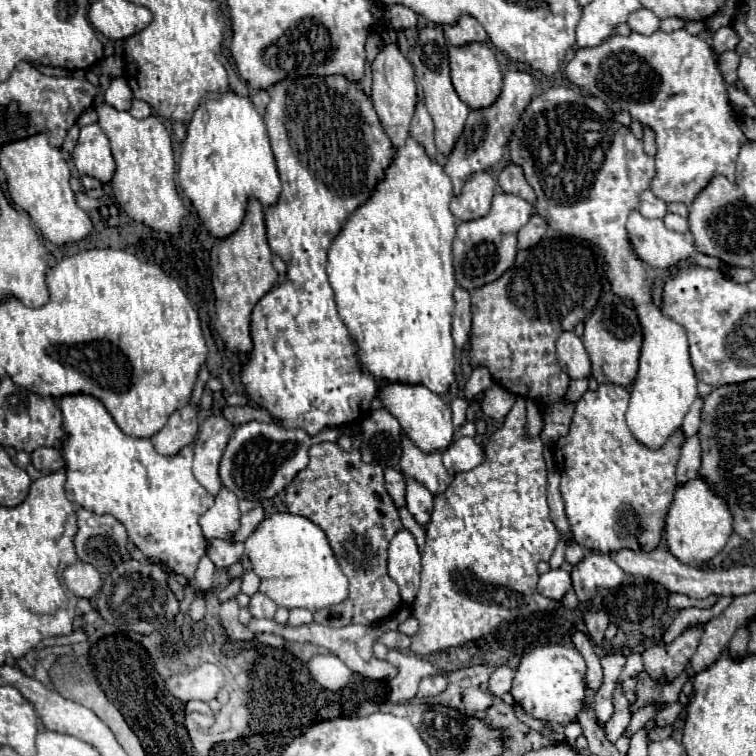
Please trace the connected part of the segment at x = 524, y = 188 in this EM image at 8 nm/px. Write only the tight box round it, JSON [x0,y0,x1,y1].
[499,164,535,202]

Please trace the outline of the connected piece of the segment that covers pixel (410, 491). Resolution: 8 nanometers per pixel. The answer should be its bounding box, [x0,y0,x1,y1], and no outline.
[407,478,433,526]

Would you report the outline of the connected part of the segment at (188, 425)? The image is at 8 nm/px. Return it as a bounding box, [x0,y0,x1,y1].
[151,406,199,456]

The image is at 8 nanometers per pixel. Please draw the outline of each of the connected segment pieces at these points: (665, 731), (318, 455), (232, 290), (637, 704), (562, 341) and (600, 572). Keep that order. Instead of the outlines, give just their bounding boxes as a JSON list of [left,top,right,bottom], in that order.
[[645,720,673,740],[285,434,403,628],[211,200,277,354],[629,672,667,712],[557,332,591,380],[571,552,627,606]]

